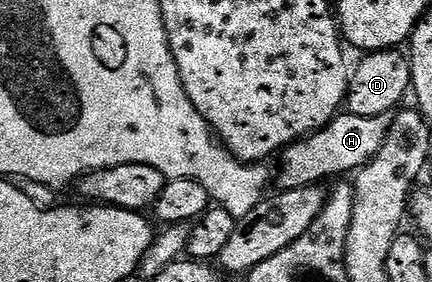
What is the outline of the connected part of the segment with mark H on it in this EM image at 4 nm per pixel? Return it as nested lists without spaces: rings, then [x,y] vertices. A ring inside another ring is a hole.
[[[338,113],[320,131],[302,137],[286,148],[281,156],[283,164],[279,172],[278,187],[283,190],[308,188],[329,175],[345,172],[351,174],[364,168],[382,148],[392,125],[393,116],[390,113],[375,116]]]

